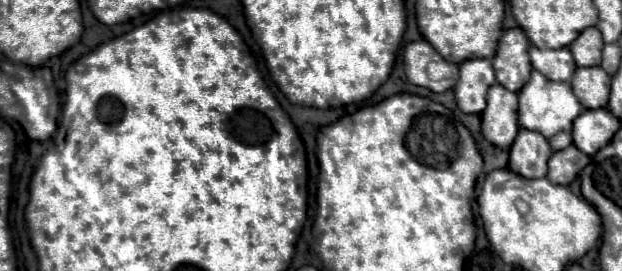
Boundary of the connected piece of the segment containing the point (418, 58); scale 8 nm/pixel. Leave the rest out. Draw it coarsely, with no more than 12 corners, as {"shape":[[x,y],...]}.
{"shape":[[427,40],[405,46],[403,64],[411,84],[445,92],[455,78],[433,82],[427,64],[443,60]]}

